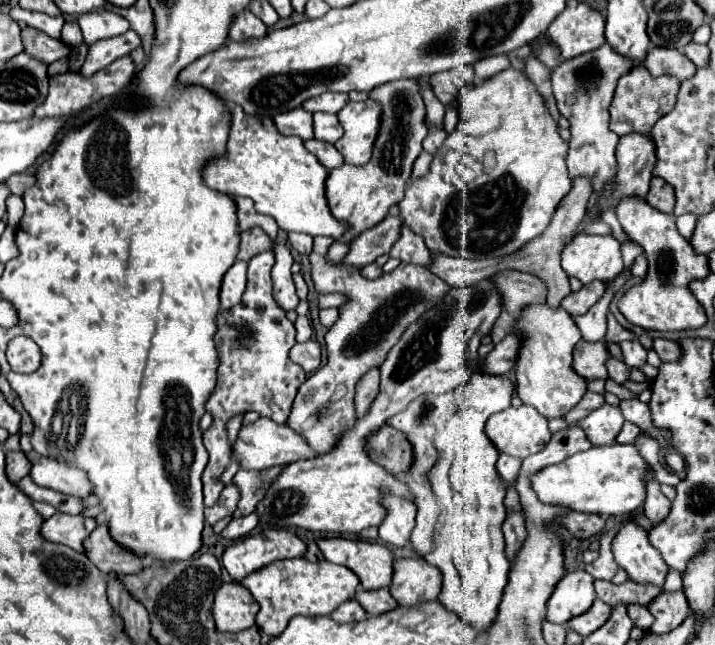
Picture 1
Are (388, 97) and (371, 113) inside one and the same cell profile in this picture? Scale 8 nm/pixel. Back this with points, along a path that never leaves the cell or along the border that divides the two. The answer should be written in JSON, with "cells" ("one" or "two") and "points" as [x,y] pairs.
{"cells":"two","points":[[344,163],[355,167],[365,166],[372,157],[374,144],[381,126],[382,107],[377,100],[372,100],[369,97]]}

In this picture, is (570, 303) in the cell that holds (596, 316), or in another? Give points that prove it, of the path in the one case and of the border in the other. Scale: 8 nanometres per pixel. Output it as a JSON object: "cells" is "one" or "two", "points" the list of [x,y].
{"cells":"two","points":[[573,317],[586,314],[594,304],[597,304],[602,299],[608,288]]}

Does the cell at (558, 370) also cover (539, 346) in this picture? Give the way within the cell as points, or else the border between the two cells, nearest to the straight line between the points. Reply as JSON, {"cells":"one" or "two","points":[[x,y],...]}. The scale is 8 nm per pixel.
{"cells":"one","points":[[549,367]]}

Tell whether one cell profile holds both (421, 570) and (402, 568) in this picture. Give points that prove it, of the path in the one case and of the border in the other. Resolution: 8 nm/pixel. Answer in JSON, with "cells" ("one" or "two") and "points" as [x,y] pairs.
{"cells":"one","points":[[412,567]]}

